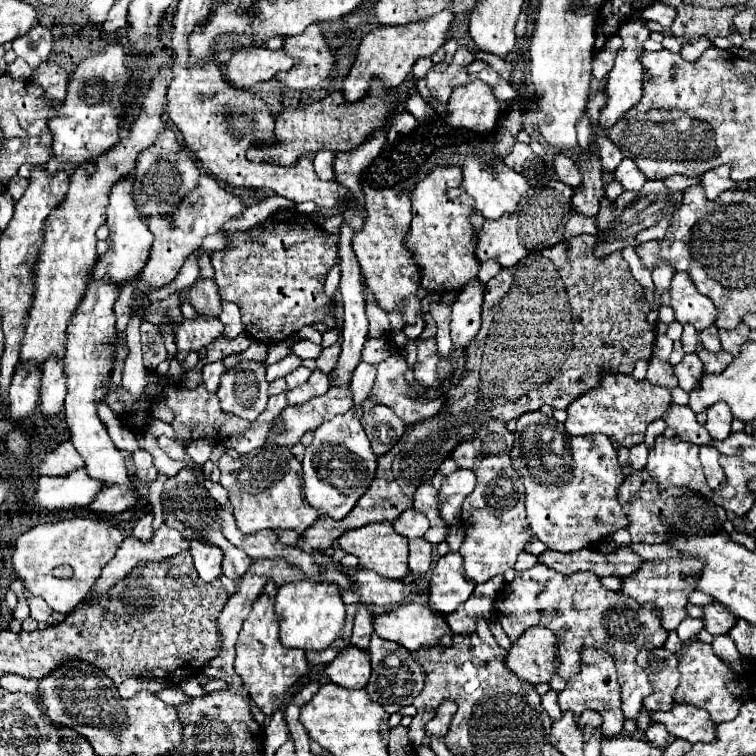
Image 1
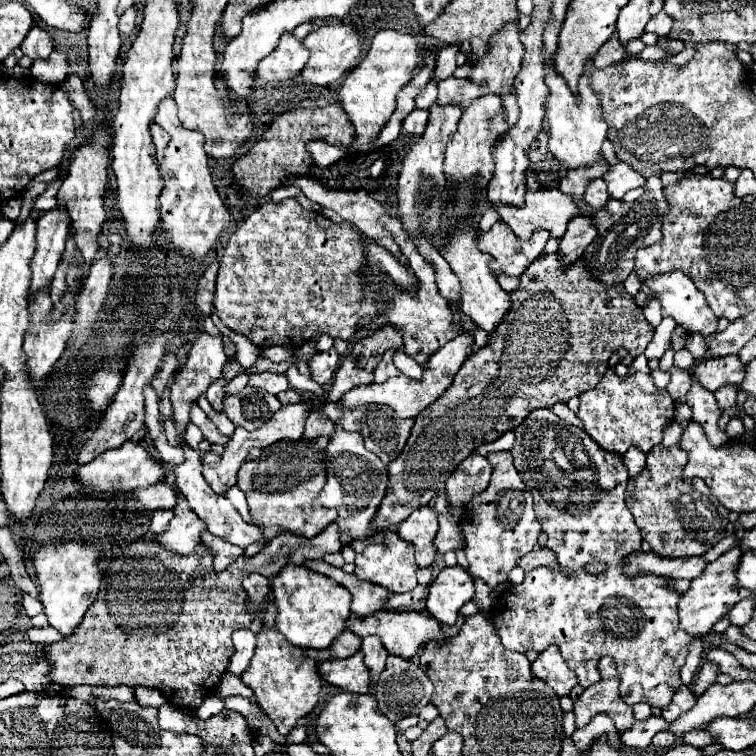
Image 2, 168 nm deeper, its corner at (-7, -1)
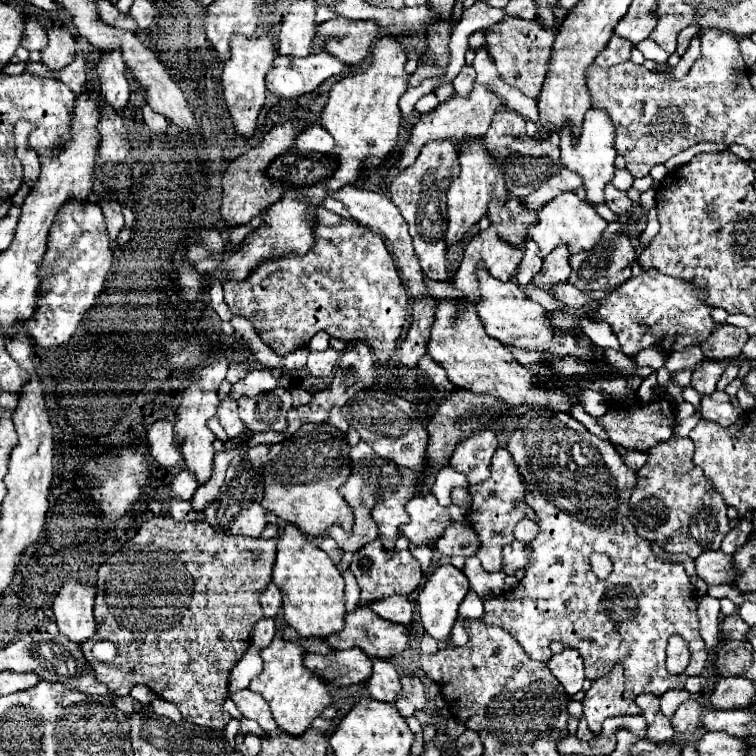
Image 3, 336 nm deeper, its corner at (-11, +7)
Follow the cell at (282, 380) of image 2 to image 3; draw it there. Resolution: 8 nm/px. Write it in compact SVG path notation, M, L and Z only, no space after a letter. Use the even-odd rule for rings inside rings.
M252 370L244 380L232 384L232 398L238 400L240 396L256 396L260 392L268 392L276 388L276 378L270 370Z

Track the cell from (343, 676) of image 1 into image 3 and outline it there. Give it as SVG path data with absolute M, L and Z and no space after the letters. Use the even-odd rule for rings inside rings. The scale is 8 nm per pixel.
M350 648L344 652L322 654L306 654L304 666L316 672L322 680L332 682L336 686L348 686L366 682L372 676L372 660L360 652L360 648Z

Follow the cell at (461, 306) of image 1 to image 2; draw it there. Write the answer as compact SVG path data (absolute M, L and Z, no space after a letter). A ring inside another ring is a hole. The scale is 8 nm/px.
M462 332L456 340L450 340L448 344L444 344L444 348L440 348L436 354L432 354L432 360L428 360L428 368L424 368L424 378L418 380L410 380L404 374L384 382L384 384L372 384L372 386L356 386L350 392L346 392L342 396L342 400L338 402L340 406L366 406L366 404L388 404L392 406L402 418L416 418L426 406L430 406L432 402L436 402L442 392L452 384L454 374L460 370L460 366L464 364L464 360L472 354L474 348L474 338L470 332Z

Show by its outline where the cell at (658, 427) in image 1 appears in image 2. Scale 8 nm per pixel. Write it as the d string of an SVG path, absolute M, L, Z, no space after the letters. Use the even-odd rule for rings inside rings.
M674 420L672 424L668 424L668 428L664 428L664 438L662 438L662 444L666 444L666 446L678 444L678 442L680 442L680 436L682 436L682 426Z

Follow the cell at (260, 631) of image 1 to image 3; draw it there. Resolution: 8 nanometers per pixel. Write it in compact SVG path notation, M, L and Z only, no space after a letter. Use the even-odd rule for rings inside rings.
M276 632L270 646L262 648L264 670L250 684L250 690L262 694L264 700L270 704L276 724L292 736L302 734L310 726L310 722L322 712L322 708L330 704L326 684L312 670L304 668L304 656L304 648L300 648L298 642L288 642L282 638L280 632Z

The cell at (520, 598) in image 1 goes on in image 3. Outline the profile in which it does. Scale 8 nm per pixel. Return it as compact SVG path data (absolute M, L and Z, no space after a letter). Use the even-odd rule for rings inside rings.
M530 410L520 416L518 428L510 434L506 448L526 482L526 502L538 516L540 534L530 542L534 554L526 564L526 578L522 578L514 590L502 592L500 596L486 596L482 620L504 628L534 660L548 662L552 656L548 648L552 640L558 640L564 646L578 646L578 652L586 662L586 678L590 680L608 674L614 664L620 664L626 676L626 700L634 700L642 692L662 696L672 688L684 688L688 676L702 674L708 652L698 630L696 598L692 598L688 576L680 564L668 564L656 558L650 542L636 536L628 506L630 492L636 486L636 472L626 468L614 444L590 434L566 412ZM592 552L610 556L614 570L606 580L598 580L590 570L588 558ZM672 634L682 636L690 648L690 664L682 674L670 674L666 670L664 650Z

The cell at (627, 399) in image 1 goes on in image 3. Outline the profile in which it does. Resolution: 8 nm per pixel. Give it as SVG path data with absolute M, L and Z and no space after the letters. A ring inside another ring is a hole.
M628 394L618 404L612 404L604 416L598 416L598 424L606 430L612 444L628 448L628 450L644 450L648 452L654 444L668 440L674 434L674 408L672 400L652 400L650 404L642 404L636 400L636 394Z

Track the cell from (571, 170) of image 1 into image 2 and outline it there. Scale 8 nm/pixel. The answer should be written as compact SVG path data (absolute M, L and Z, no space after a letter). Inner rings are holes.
M596 178L588 184L586 188L586 194L584 194L584 200L594 208L594 210L600 210L606 206L606 202L610 200L608 196L608 190L606 190L606 184L602 178Z

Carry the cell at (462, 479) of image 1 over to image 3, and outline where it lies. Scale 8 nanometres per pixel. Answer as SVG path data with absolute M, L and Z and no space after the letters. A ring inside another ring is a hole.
M482 430L476 436L462 440L450 458L450 466L468 478L468 484L480 484L490 476L490 458L498 448L496 434Z

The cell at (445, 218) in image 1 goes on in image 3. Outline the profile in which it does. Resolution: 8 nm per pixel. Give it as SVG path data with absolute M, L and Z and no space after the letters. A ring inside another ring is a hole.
M484 264L476 270L476 278L480 284L480 300L476 304L478 316L484 322L484 328L488 336L500 340L502 344L512 344L512 346L522 346L530 350L550 350L556 356L574 356L574 358L592 358L592 350L580 350L576 346L576 338L568 332L556 332L548 324L548 314L546 310L526 298L526 294L510 280L510 282L500 282L496 280Z

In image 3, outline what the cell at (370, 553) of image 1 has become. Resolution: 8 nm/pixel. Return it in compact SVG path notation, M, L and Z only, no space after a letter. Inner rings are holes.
M376 538L372 544L366 544L358 552L354 552L354 560L350 564L350 570L354 572L356 582L362 590L362 594L360 594L362 604L364 602L374 602L378 598L386 598L386 596L392 596L392 594L408 596L420 586L420 580L422 580L420 566L410 564L410 558L402 564L402 550L400 548L386 550L380 544L380 538Z

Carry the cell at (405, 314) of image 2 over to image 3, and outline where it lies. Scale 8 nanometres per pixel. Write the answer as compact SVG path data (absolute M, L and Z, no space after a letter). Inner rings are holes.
M436 300L436 316L430 328L426 354L446 370L452 384L468 388L472 392L488 392L500 396L508 406L514 408L528 404L552 412L570 412L570 406L578 402L574 394L544 390L538 376L530 368L516 362L514 356L498 340L492 340L486 334L484 324L476 314L476 308L472 304L460 304L460 300ZM456 308L466 308L466 312L460 312L460 316L456 316Z

